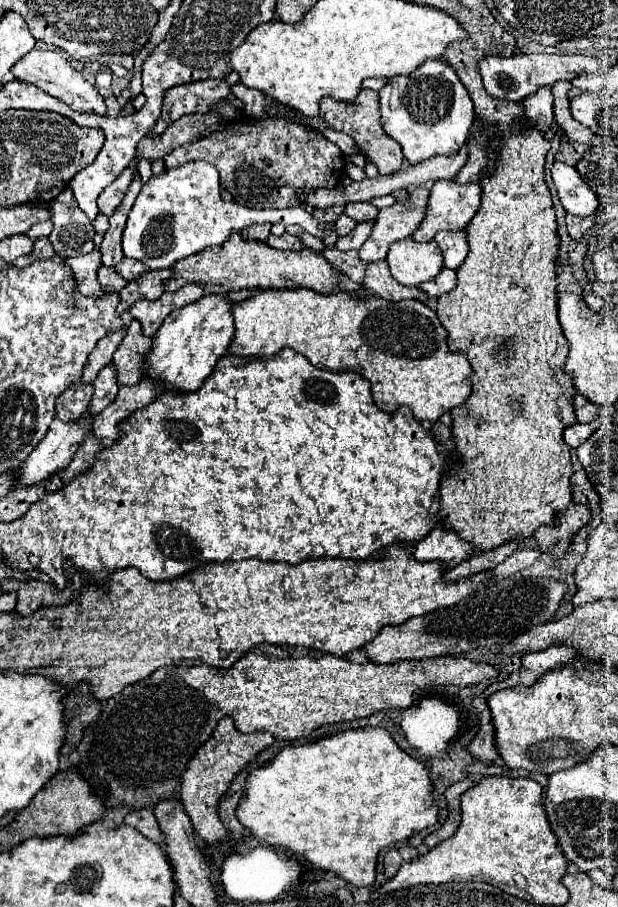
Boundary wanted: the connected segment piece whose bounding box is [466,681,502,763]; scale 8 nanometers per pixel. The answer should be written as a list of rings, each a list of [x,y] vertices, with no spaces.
[[[496,681],[490,687],[486,687],[484,693],[474,697],[474,701],[472,701],[472,707],[476,711],[480,711],[480,729],[472,737],[472,741],[466,745],[466,751],[472,757],[478,757],[478,761],[482,761],[482,763],[494,763],[498,759],[498,751],[494,747],[494,727],[490,723],[490,711],[488,711],[486,701],[492,693],[496,693],[500,689],[502,689],[502,683]]]

